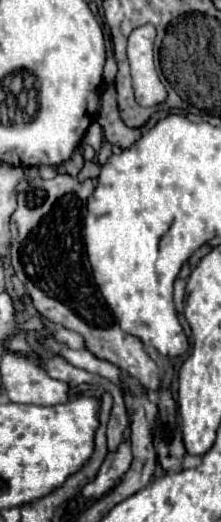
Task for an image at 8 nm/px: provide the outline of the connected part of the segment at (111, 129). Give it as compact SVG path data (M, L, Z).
M105 90L101 94L101 108L97 112L97 122L101 124L103 128L103 134L105 134L105 140L113 146L119 146L119 148L131 148L133 142L139 140L141 132L137 128L129 128L123 124L123 120L117 116L117 104L113 100L113 90Z

